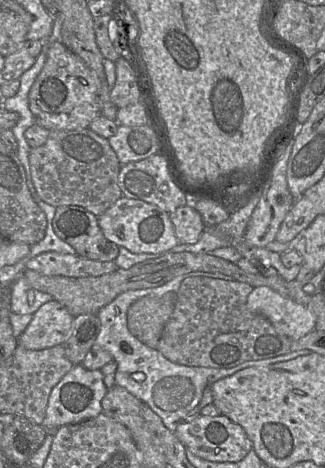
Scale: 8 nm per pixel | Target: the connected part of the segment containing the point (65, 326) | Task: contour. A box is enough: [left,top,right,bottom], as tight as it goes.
[18,300,74,350]

